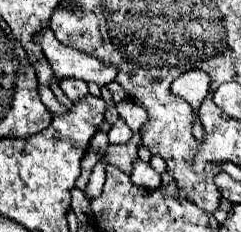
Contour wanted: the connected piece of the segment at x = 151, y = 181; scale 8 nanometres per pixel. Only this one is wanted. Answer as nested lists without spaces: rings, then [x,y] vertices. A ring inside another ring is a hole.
[[[139,158],[134,163],[130,178],[133,183],[145,189],[155,189],[161,185],[161,176],[152,169],[148,162],[143,162]]]

